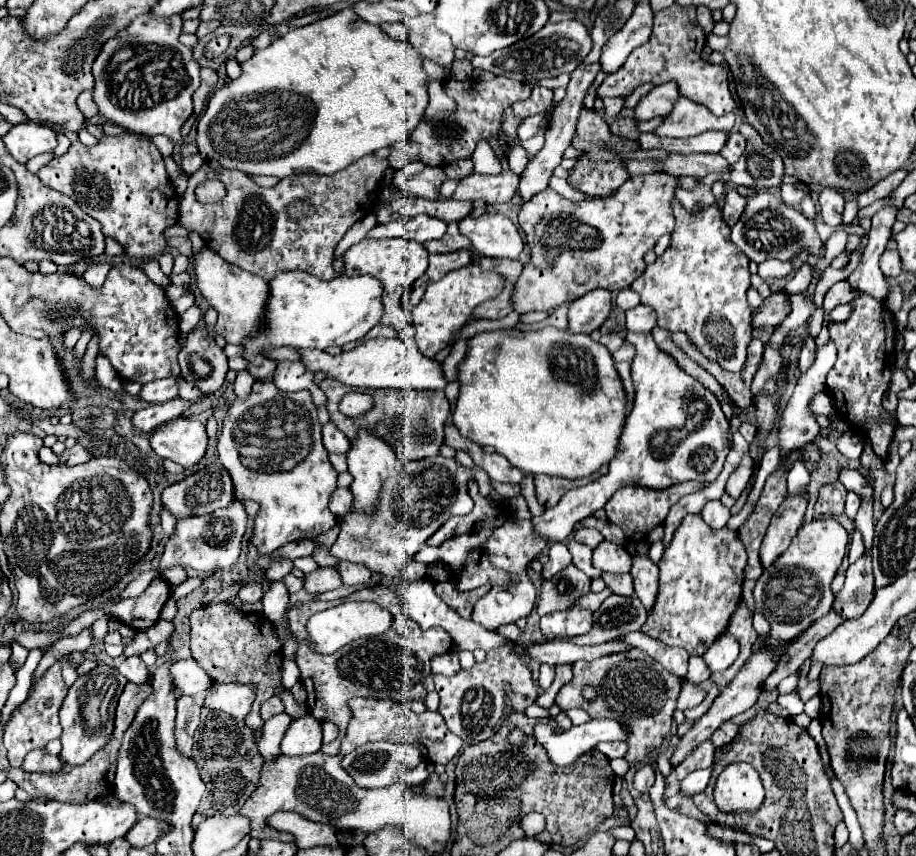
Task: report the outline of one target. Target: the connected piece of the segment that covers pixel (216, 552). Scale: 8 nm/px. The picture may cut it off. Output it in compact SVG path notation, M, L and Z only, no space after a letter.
M237 500L207 516L177 518L175 532L165 544L165 552L161 556L159 566L163 570L171 566L183 566L187 570L193 568L203 574L213 574L215 570L231 570L239 560L245 530L247 530L247 512L245 506Z

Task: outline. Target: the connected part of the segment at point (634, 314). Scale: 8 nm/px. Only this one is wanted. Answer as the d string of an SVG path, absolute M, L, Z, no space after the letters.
M639 304L627 310L627 330L629 332L651 332L655 322L657 322L655 310L651 310L649 306Z

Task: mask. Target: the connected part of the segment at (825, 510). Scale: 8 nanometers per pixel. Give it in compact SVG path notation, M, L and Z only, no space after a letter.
M836 481L823 486L819 490L819 500L815 504L815 514L833 514L833 516L841 516L845 512L845 496L847 490L845 486Z

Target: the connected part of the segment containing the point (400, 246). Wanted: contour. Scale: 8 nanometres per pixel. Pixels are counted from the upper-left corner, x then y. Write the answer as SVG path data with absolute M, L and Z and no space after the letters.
M365 238L359 244L353 244L345 252L345 274L347 276L369 274L369 276L375 276L377 280L381 280L383 292L385 292L385 298L383 298L385 314L381 316L379 322L385 326L391 326L393 330L399 332L411 320L411 312L401 308L401 296L411 290L413 282L419 276L423 276L423 272L427 270L427 260L429 260L429 252L415 240L403 240L403 238L373 240L373 238Z

